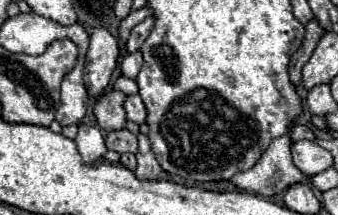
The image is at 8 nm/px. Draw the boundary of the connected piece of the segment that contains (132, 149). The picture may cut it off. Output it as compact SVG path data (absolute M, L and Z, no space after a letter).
M119 129L119 131L111 131L107 133L107 147L111 151L117 153L137 153L137 137L127 131L127 129Z

